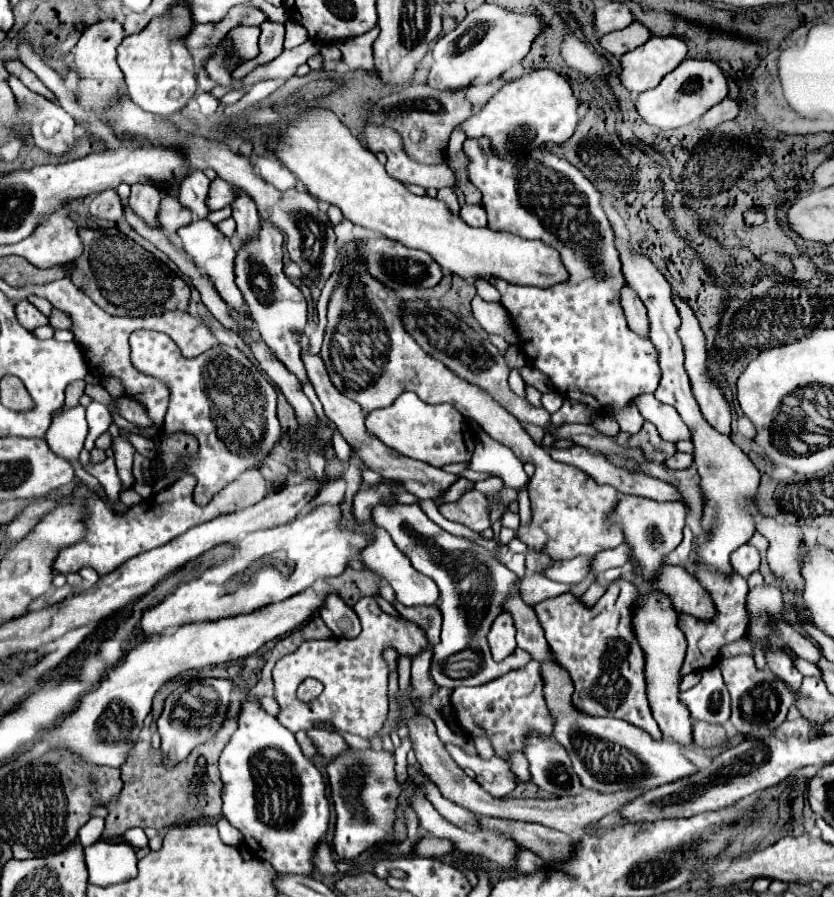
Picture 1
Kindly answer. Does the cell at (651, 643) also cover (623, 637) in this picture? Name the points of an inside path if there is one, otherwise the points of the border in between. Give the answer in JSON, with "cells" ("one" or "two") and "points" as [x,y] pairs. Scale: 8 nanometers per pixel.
{"cells":"two","points":[[638,589],[641,593],[641,601],[638,603],[633,616],[633,628],[637,640],[644,650],[647,698],[649,699],[652,715],[657,723]]}

